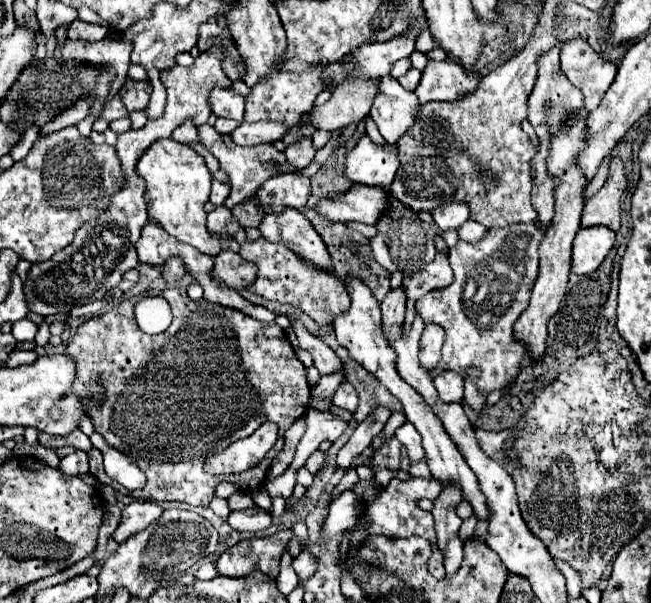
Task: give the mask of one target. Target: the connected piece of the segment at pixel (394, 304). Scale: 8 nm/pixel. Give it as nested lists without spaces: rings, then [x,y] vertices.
[[[401,285],[397,289],[391,289],[389,295],[385,297],[385,301],[381,303],[383,333],[385,333],[385,339],[389,343],[401,335],[401,323],[403,323],[403,315],[405,315],[405,301],[407,299],[403,295],[403,285]]]

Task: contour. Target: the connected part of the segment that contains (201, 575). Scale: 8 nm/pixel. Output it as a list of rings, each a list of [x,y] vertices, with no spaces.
[[[215,559],[205,561],[205,563],[197,569],[197,573],[195,573],[195,577],[197,577],[197,579],[211,579],[211,577],[215,577],[215,575],[217,575],[217,569],[215,569]]]

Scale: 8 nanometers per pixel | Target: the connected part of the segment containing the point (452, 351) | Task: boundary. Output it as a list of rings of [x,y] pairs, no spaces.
[[[515,223],[487,229],[485,237],[477,243],[459,241],[453,249],[449,249],[455,281],[449,287],[425,293],[419,303],[415,303],[423,321],[427,325],[441,325],[447,335],[443,345],[443,359],[431,371],[433,379],[447,369],[467,379],[467,369],[475,367],[481,371],[475,385],[479,393],[489,395],[503,389],[517,377],[525,349],[519,345],[519,341],[515,341],[513,323],[519,319],[519,313],[527,309],[531,285],[537,281],[537,249],[541,239],[543,231],[537,225]]]

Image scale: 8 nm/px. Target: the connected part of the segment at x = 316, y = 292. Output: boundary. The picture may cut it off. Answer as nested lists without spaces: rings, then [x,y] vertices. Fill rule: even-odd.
[[[247,229],[247,239],[245,239],[245,243],[241,243],[239,255],[243,259],[255,263],[259,269],[257,279],[249,287],[249,291],[253,291],[269,301],[297,305],[303,313],[307,313],[309,317],[313,317],[319,323],[331,323],[335,315],[347,311],[347,307],[349,307],[349,295],[345,291],[345,285],[339,283],[335,273],[317,271],[311,263],[307,265],[305,261],[301,261],[285,245],[269,243],[259,233],[259,229]]]

